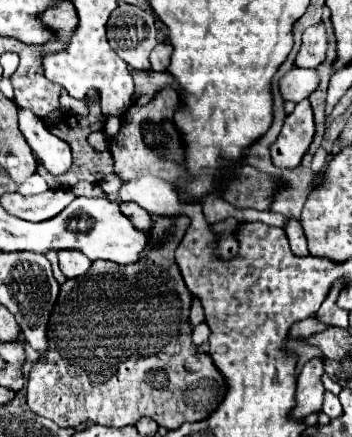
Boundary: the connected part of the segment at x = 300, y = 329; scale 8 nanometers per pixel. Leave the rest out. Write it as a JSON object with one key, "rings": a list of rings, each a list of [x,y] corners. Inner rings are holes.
{"rings":[[[310,317],[310,319],[304,319],[304,321],[296,323],[296,325],[292,327],[290,335],[310,337],[310,335],[316,335],[316,333],[320,333],[320,331],[324,331],[324,329],[328,329],[328,325],[326,325],[326,323],[322,323],[322,321],[318,321],[318,319]]]}

